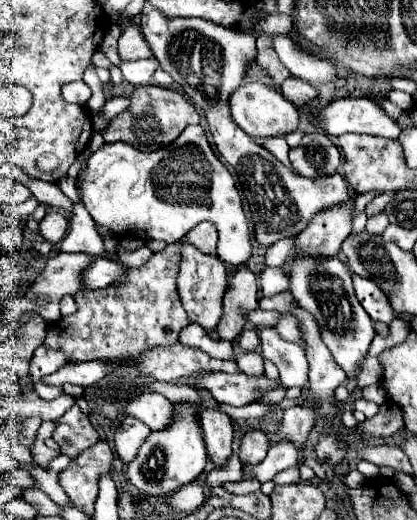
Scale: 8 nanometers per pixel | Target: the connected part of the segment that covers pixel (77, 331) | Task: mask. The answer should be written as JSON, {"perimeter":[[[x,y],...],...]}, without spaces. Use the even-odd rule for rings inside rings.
{"perimeter":[[[181,242],[169,244],[141,268],[129,268],[123,284],[105,290],[77,292],[73,296],[77,312],[49,324],[45,346],[63,350],[73,356],[73,362],[87,362],[95,358],[135,358],[149,348],[177,342],[179,332],[189,324],[175,284],[181,260],[179,250]]]}

